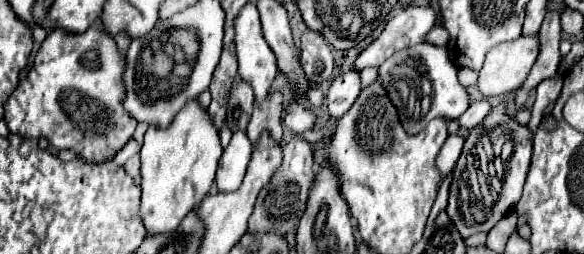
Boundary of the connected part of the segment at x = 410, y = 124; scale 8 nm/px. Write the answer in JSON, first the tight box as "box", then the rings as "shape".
{"box":[379,43,469,135],"shape":[[[421,43],[403,51],[397,51],[379,67],[379,77],[389,93],[389,99],[397,107],[403,129],[409,135],[419,133],[431,119],[457,119],[469,107],[469,93],[457,81],[457,67],[449,61],[445,47]]]}

